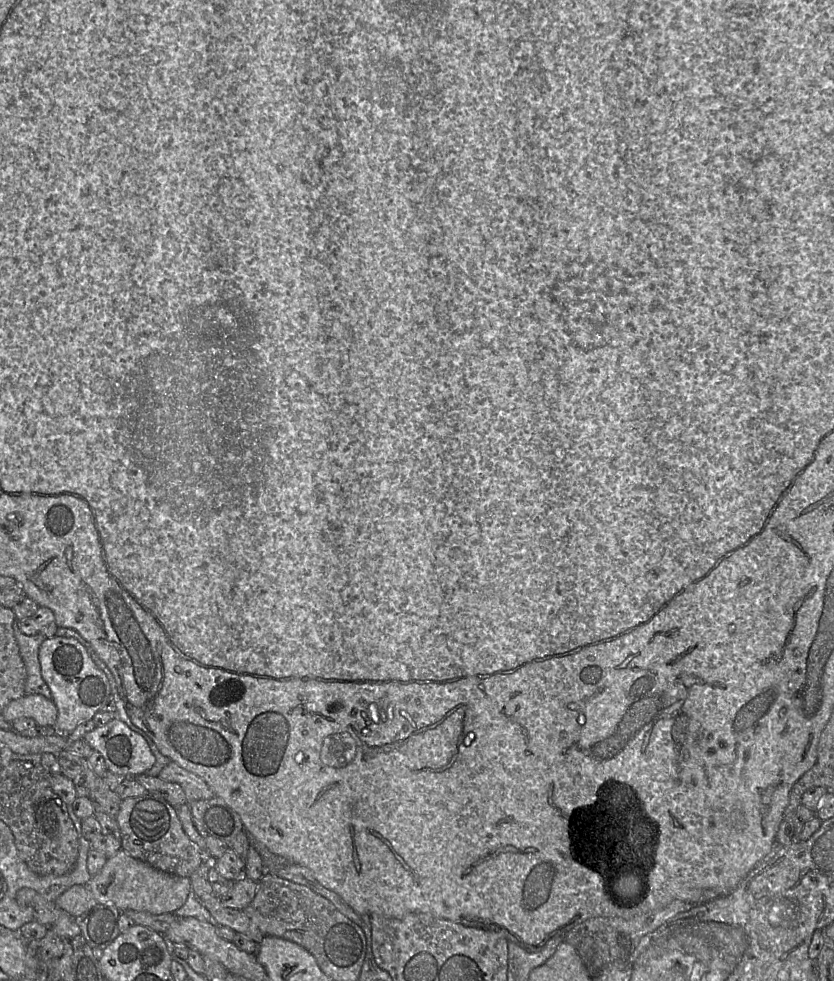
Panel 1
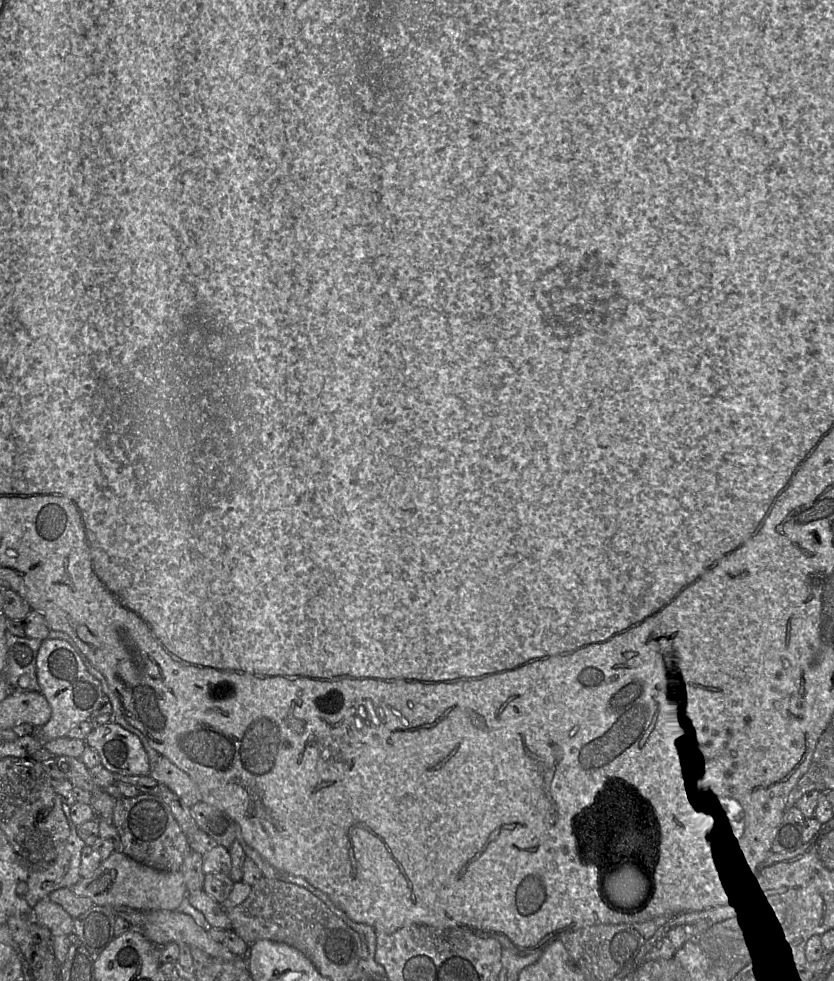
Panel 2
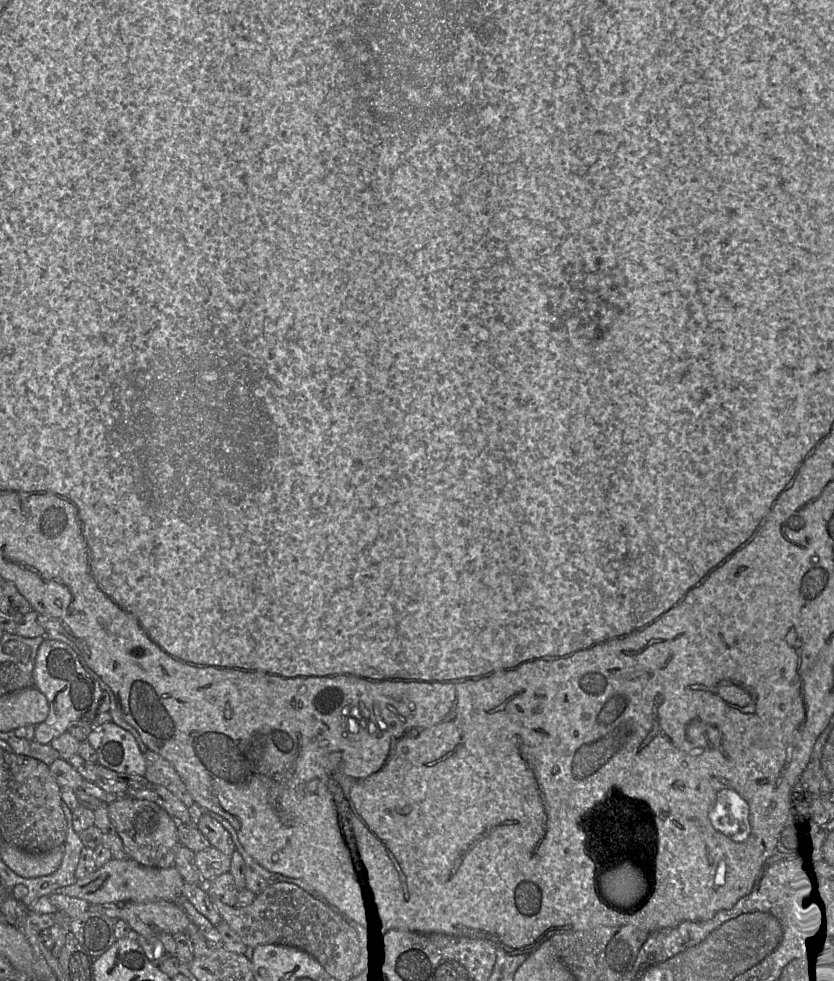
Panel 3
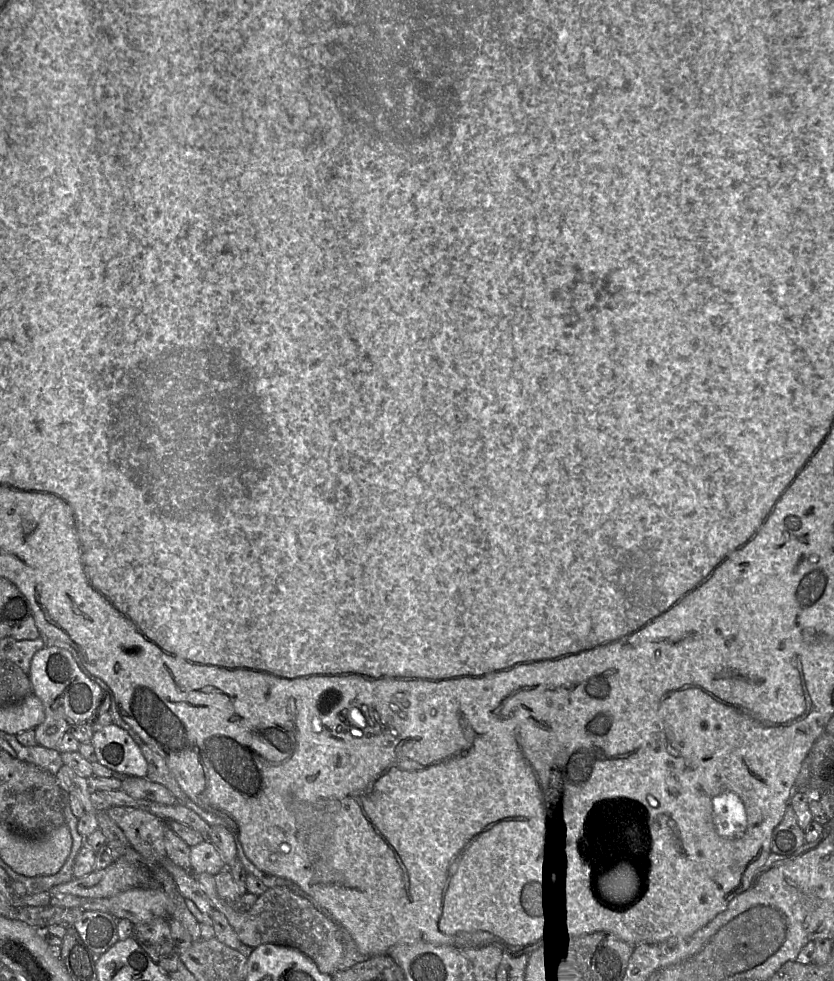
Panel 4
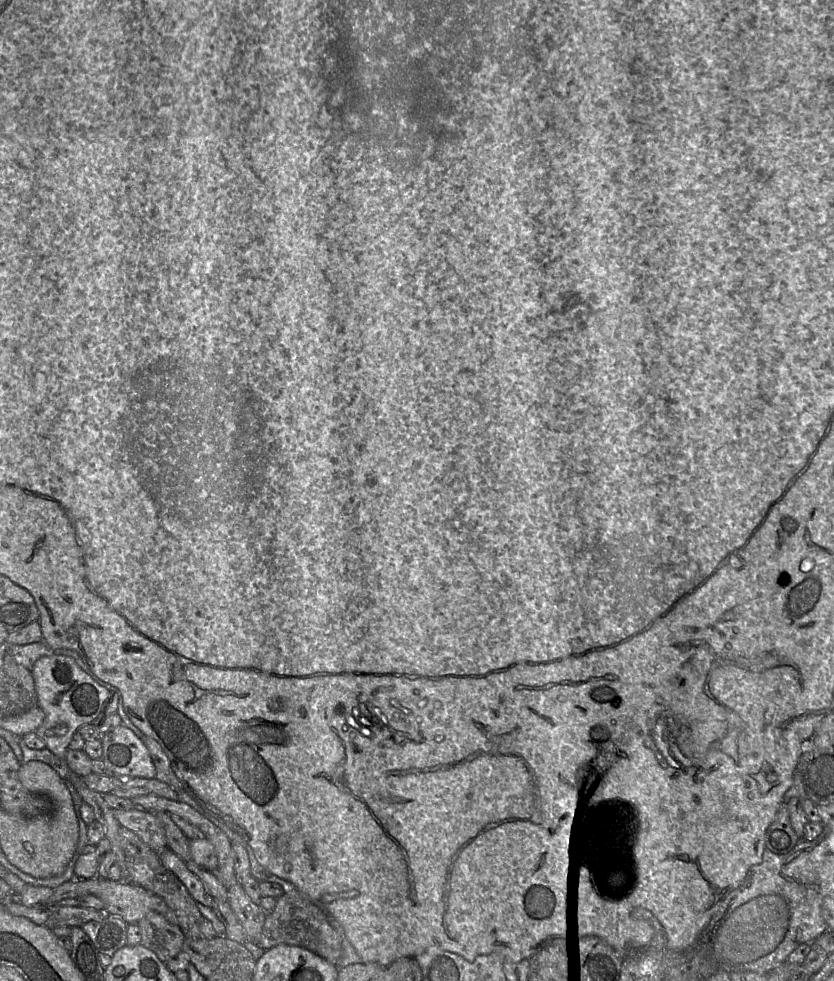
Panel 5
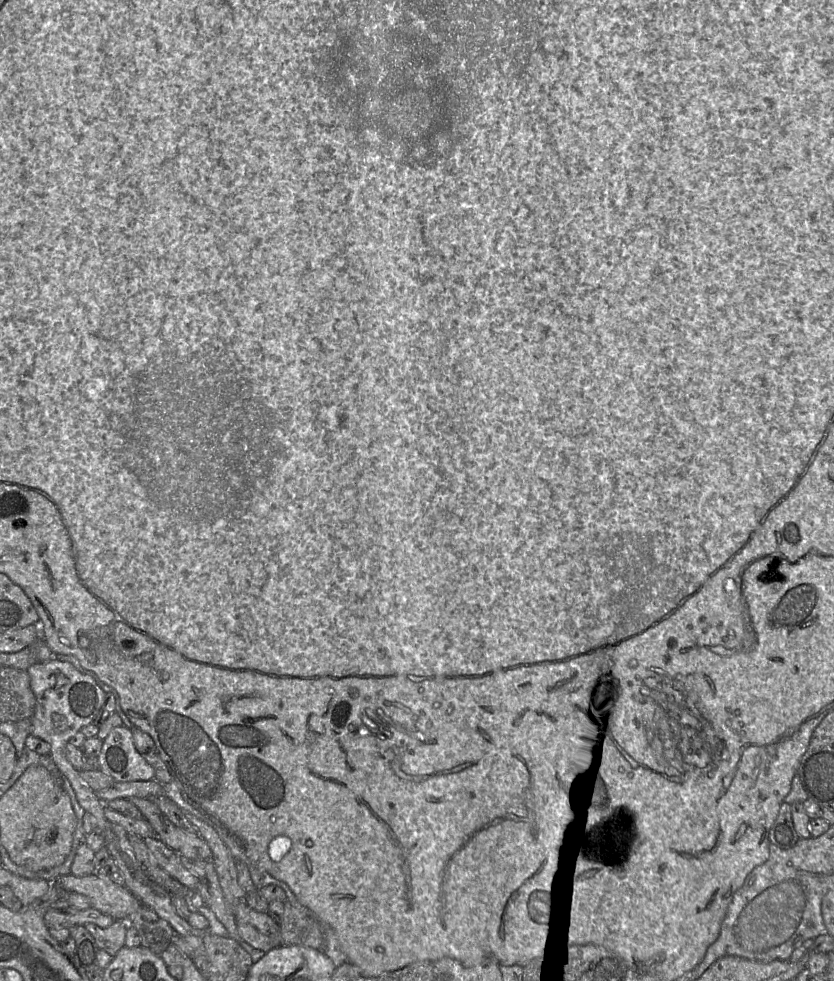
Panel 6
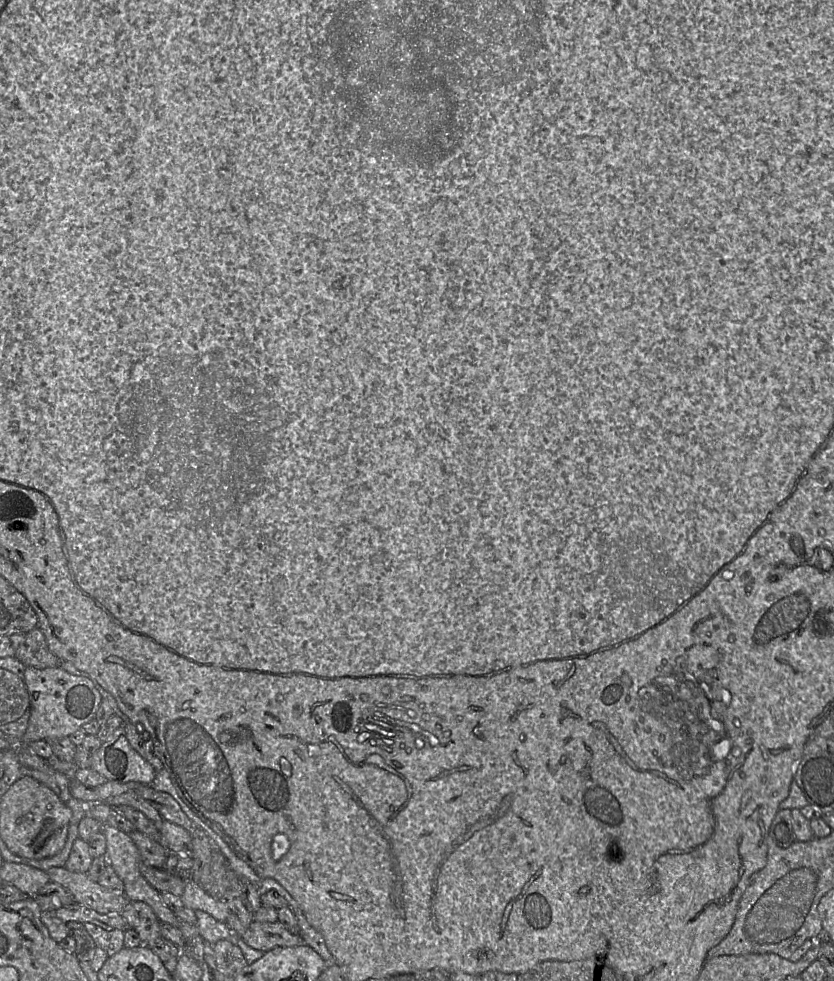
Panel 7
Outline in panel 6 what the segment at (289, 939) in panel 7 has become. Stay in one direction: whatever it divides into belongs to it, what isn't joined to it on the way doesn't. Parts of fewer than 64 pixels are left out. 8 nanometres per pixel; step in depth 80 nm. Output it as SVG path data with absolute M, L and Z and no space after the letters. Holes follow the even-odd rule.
M246 901L234 909L241 939L265 953L281 947L280 927L277 919L268 913L257 912Z

